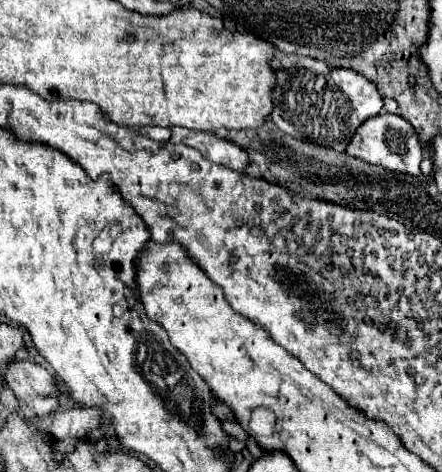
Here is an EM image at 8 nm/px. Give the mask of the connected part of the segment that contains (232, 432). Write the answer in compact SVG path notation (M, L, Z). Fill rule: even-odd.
M222 421L222 429L228 431L228 435L234 437L234 439L238 439L238 441L246 441L248 439L246 431L236 421Z

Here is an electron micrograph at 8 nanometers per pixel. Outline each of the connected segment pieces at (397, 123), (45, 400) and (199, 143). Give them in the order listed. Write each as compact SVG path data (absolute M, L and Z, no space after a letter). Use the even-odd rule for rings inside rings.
M382 113L382 115L370 117L368 121L364 121L364 125L360 125L360 129L356 131L356 135L352 137L346 153L352 155L352 157L362 159L366 163L380 165L380 167L396 171L396 173L420 175L422 145L418 141L418 133L414 131L414 127L406 119L402 119L400 115Z
M22 359L10 363L4 377L18 401L32 407L38 417L46 417L58 409L58 387L44 367Z
M174 127L170 141L194 147L208 161L218 163L218 165L228 167L228 169L234 169L238 173L244 173L244 169L248 165L248 153L242 147L234 145L232 141L218 139L214 133L190 131L190 129L184 129L184 127Z

